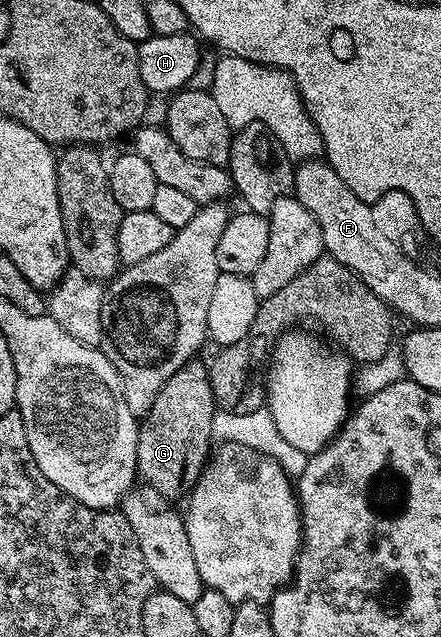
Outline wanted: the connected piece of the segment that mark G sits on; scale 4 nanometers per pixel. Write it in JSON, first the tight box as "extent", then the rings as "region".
{"extent":[138,359,216,503],"region":[[[195,359],[160,387],[152,407],[141,418],[138,426],[138,477],[146,480],[163,502],[178,503],[174,501],[182,496],[183,500],[201,479],[202,471],[212,457],[210,444],[216,441],[215,412],[207,362]]]}

